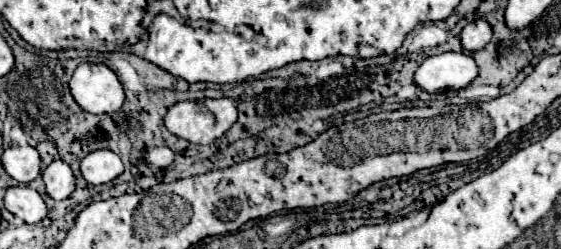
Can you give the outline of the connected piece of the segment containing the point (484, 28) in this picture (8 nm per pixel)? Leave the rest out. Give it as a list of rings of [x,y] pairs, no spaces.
[[[475,19],[475,21],[467,23],[465,29],[461,31],[461,45],[465,51],[475,53],[491,41],[491,35],[493,35],[491,25],[485,19]]]

